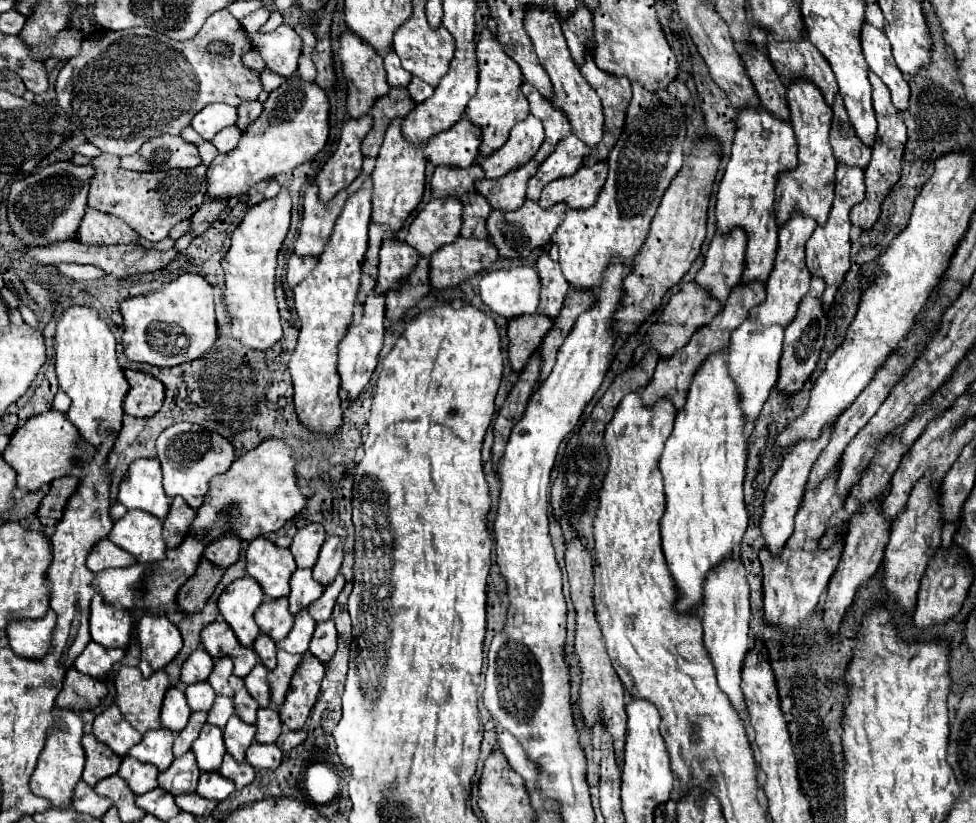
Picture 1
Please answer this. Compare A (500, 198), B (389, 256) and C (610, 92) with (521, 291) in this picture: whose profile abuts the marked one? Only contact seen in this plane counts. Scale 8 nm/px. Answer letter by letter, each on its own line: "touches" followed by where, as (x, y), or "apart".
A: apart
B: apart
C: apart

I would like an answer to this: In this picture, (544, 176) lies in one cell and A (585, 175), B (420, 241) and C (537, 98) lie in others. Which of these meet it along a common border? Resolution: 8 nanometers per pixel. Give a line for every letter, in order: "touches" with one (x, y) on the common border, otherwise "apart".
A: touches (558, 178)
B: apart
C: touches (555, 147)

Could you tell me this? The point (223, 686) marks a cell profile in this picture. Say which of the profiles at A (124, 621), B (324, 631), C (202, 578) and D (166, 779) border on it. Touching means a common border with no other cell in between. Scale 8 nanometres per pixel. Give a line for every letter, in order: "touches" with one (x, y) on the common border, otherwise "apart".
A: apart
B: apart
C: apart
D: apart

